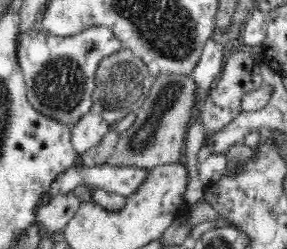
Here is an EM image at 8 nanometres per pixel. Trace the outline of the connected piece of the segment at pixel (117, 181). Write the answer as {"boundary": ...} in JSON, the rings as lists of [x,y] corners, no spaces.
{"boundary":[[[75,166],[59,174],[51,184],[49,194],[68,194],[79,184],[94,185],[109,193],[120,196],[130,196],[146,178],[149,169],[139,169],[135,166],[106,166],[94,167]]]}

